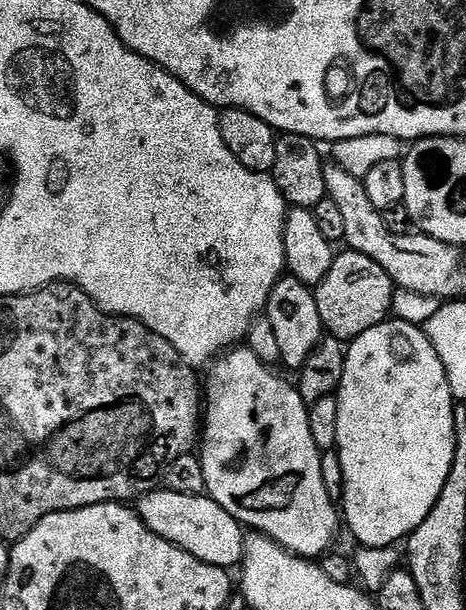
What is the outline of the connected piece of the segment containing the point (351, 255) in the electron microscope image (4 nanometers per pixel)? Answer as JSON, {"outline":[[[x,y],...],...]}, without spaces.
{"outline":[[[341,249],[336,255],[334,264],[330,264],[330,272],[326,272],[326,280],[314,287],[318,316],[322,316],[325,331],[347,344],[362,336],[362,332],[370,332],[378,324],[389,321],[392,314],[392,297],[398,292],[392,285],[390,276],[370,256],[362,256],[357,250]]]}

